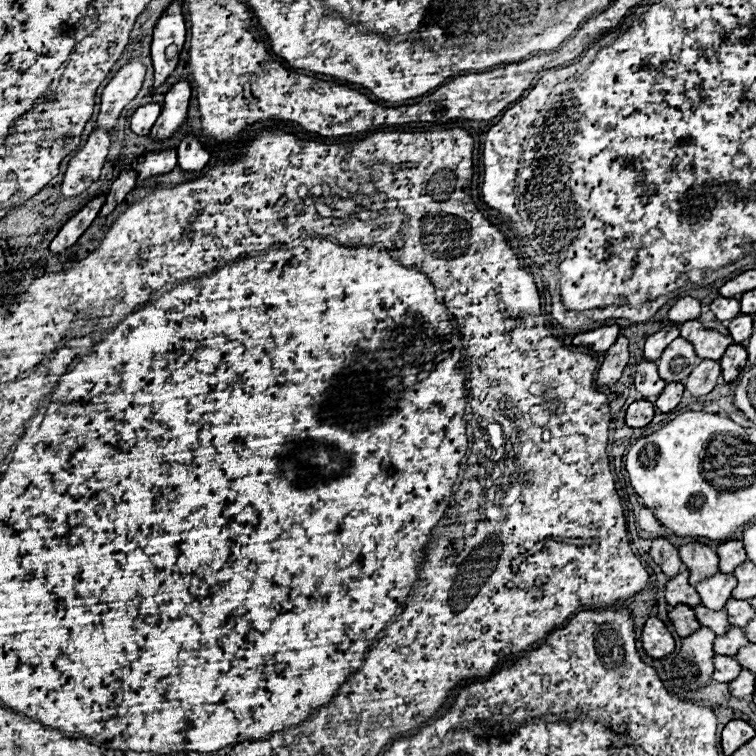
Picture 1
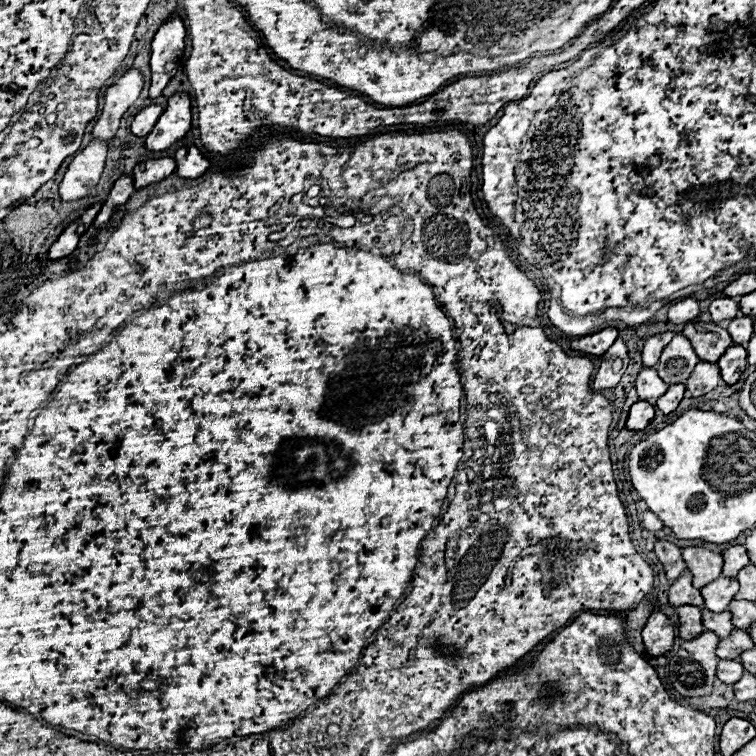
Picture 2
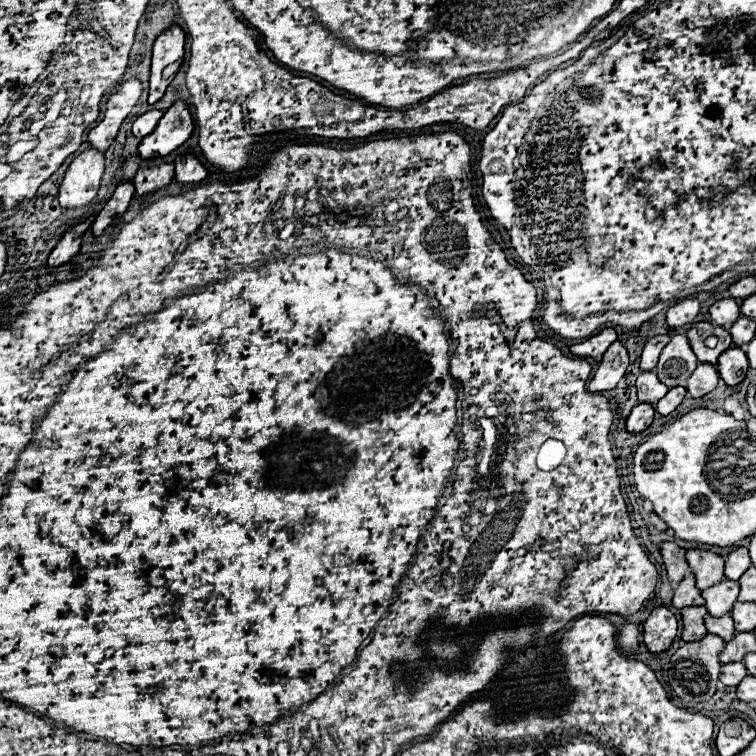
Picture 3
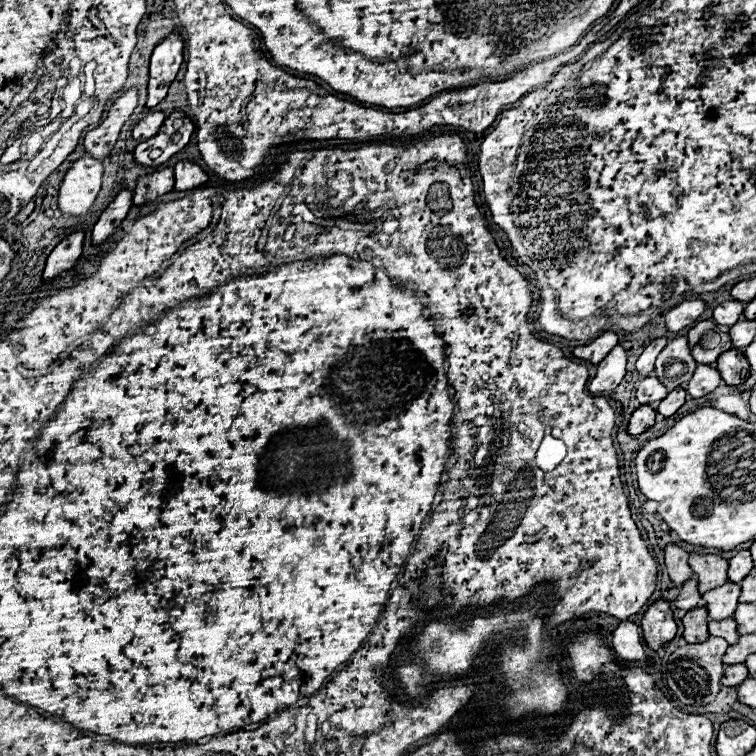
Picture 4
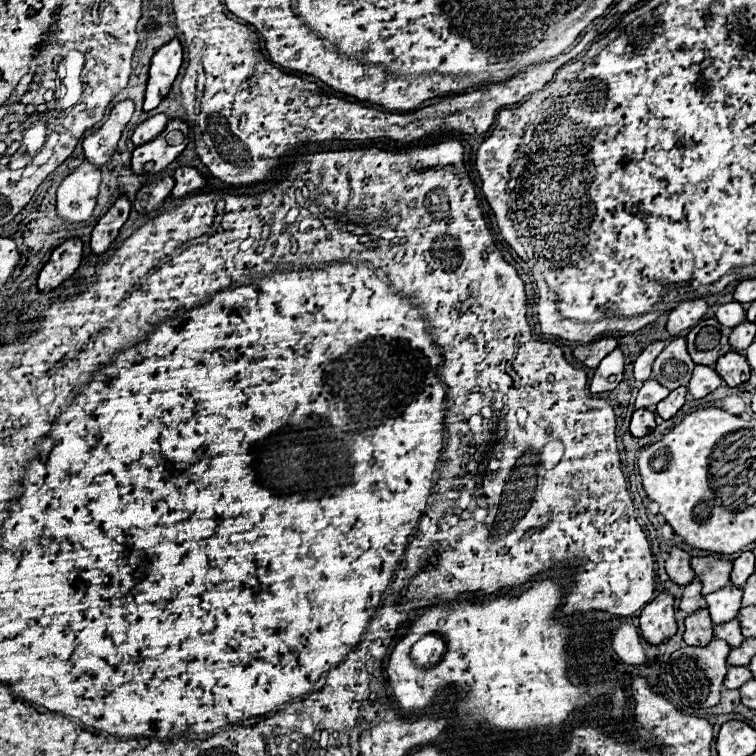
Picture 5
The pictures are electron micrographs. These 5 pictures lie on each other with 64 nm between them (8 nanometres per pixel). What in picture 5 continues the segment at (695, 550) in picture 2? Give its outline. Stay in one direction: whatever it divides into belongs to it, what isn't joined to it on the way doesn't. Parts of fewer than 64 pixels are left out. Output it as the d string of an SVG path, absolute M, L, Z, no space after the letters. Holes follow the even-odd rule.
M704 556L704 558L692 558L690 564L692 564L692 570L696 572L696 576L702 580L702 596L706 596L730 582L732 564L728 560Z

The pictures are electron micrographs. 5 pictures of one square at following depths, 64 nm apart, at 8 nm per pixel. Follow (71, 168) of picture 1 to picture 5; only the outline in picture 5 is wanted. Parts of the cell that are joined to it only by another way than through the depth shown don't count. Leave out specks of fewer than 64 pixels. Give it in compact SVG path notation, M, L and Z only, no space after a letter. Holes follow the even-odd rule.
M84 160L74 172L70 172L56 196L56 210L66 222L82 222L92 216L100 186L100 166Z

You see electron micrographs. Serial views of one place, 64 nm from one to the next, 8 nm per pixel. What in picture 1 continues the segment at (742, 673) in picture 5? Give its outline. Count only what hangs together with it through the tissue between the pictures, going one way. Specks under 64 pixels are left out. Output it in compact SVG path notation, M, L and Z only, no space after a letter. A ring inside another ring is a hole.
M714 654L714 672L712 672L712 678L716 682L730 682L732 678L736 678L736 672L740 672L740 670L742 670L742 666L734 658Z

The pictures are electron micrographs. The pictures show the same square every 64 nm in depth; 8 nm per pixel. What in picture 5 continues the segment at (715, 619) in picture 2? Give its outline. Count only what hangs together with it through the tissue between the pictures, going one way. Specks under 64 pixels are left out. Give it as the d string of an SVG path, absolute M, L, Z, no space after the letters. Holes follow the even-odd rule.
M732 620L732 622L724 622L724 624L714 624L714 636L726 640L730 646L740 646L740 642L744 640L744 636L740 634L740 622Z

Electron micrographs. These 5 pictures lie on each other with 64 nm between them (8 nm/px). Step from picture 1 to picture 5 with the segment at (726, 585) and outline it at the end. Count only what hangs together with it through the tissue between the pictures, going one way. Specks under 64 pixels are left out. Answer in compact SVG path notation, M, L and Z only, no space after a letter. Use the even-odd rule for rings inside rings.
M732 582L708 596L704 596L708 602L710 618L714 624L722 624L728 620L734 620L738 610L740 610L740 600L742 600L742 590L734 586Z

